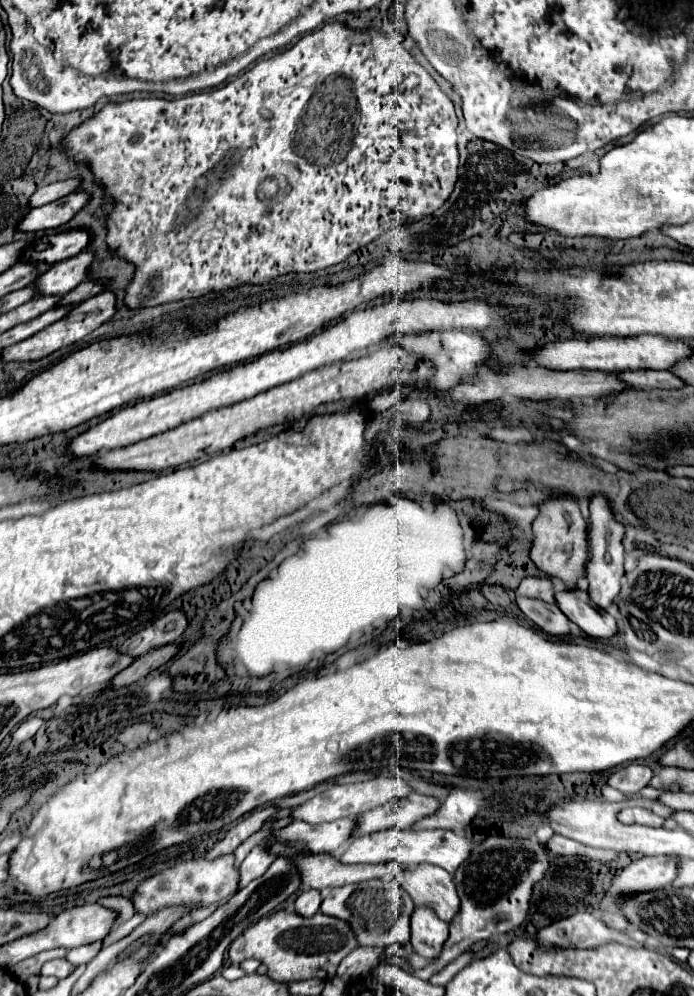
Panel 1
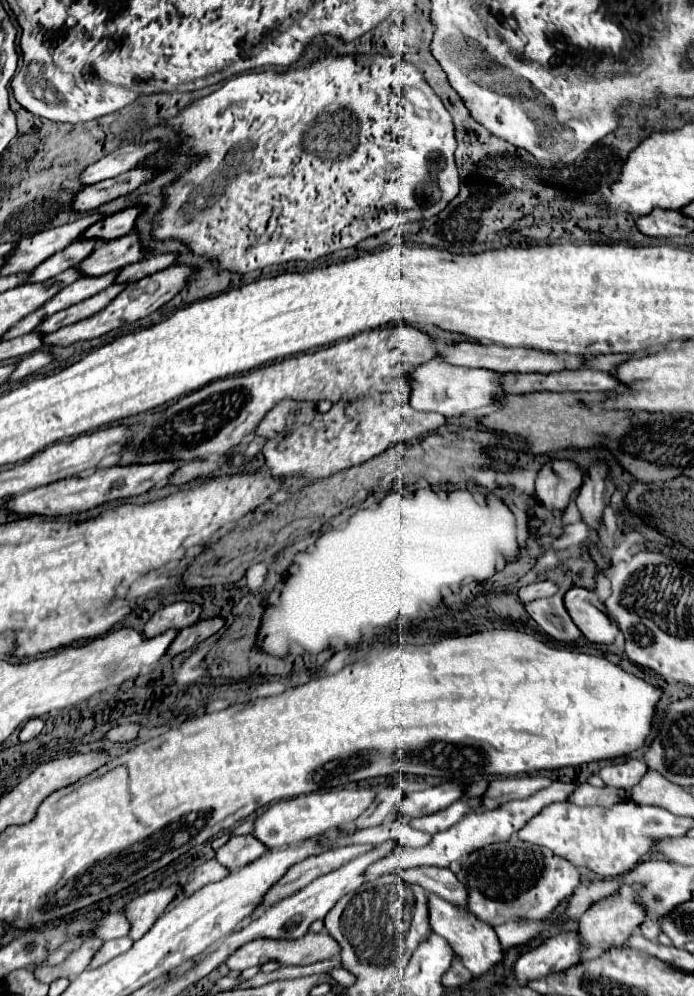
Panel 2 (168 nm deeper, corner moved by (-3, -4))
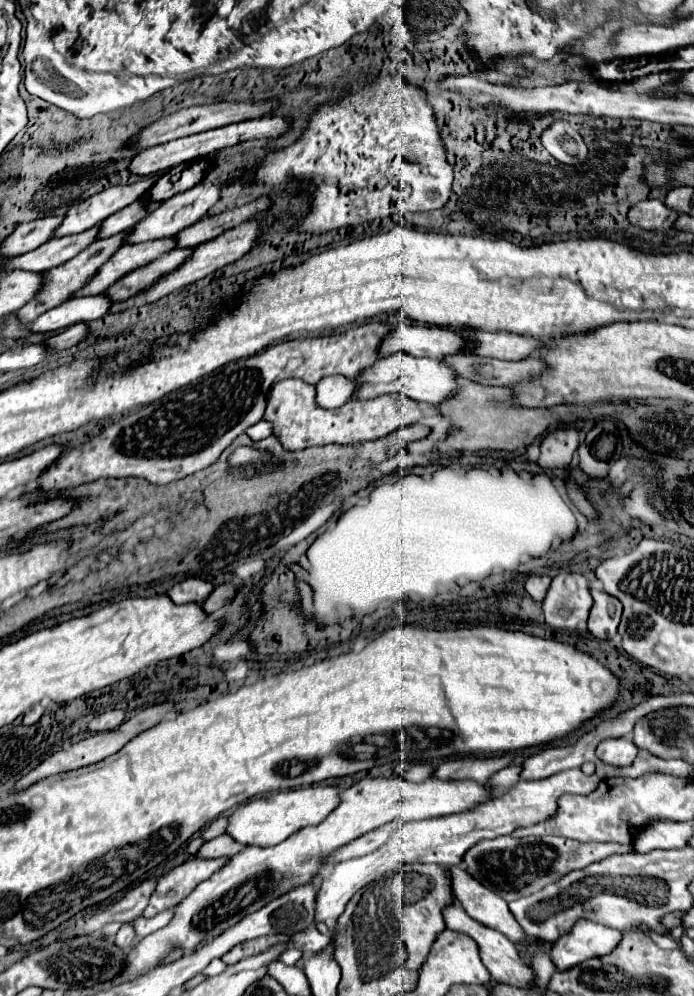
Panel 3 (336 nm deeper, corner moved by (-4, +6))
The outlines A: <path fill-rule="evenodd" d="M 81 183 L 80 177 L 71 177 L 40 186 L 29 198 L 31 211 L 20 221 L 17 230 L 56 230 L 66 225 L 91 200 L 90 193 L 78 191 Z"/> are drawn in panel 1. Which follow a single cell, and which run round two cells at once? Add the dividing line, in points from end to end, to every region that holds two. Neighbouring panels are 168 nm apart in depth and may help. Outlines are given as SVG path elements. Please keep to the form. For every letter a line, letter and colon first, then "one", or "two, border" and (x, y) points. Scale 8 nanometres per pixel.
A: two, border (77, 190), (54, 200), (31, 208)

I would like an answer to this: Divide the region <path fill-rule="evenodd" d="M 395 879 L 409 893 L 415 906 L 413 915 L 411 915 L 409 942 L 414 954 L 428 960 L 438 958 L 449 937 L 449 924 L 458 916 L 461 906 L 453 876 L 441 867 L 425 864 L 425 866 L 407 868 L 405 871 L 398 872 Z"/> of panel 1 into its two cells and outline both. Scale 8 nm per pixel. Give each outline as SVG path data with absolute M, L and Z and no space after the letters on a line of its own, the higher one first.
M432 865L407 868L398 872L395 879L402 885L402 888L409 893L415 907L428 907L437 912L437 917L447 924L451 924L460 911L461 901L453 880L453 876L441 867Z
M415 907L411 915L411 939L409 944L414 954L434 960L438 958L449 937L449 924L437 917L437 912L428 907Z

